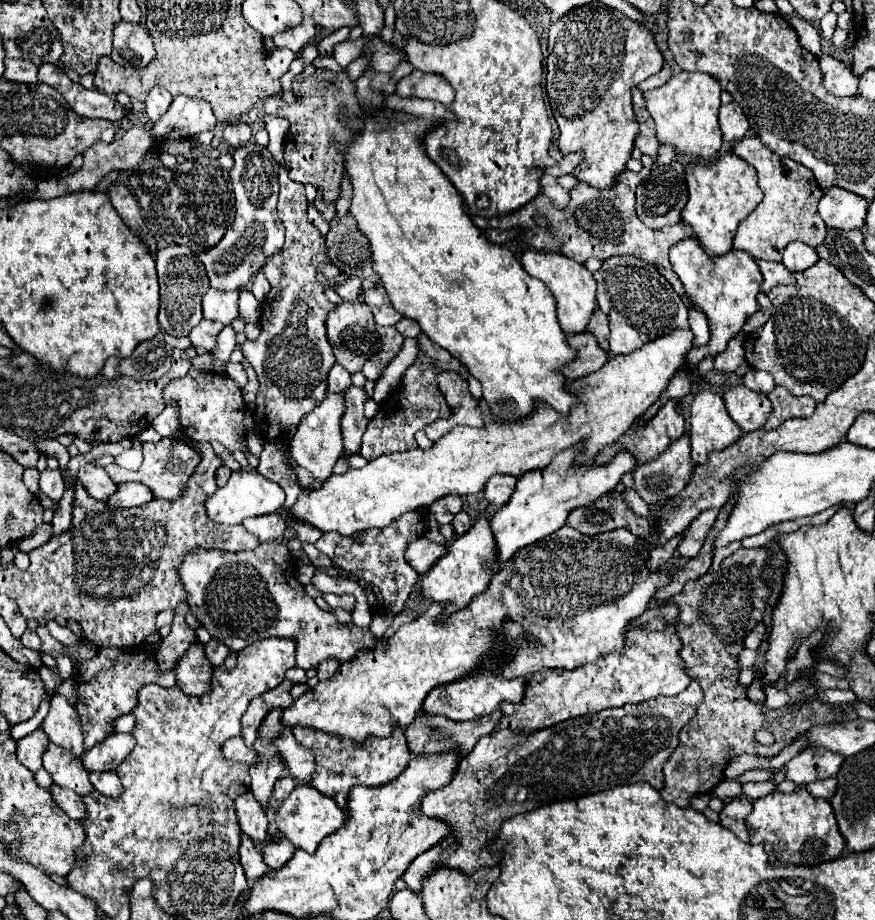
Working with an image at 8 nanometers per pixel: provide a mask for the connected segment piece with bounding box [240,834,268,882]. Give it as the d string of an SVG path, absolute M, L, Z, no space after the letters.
M242 834L242 844L240 844L240 864L242 864L242 868L244 868L244 872L246 872L246 878L248 878L250 882L262 878L262 876L268 872L264 860L262 860L262 856L260 856L260 852L258 852L256 846L250 842L250 838L244 836L244 834Z

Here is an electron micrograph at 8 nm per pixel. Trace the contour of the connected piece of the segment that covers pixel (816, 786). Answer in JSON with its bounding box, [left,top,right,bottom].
[806,778,838,800]

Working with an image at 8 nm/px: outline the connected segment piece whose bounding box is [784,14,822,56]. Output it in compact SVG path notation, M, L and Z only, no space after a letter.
M796 14L784 16L784 18L786 18L786 20L790 22L790 26L796 30L802 48L806 48L808 52L812 52L814 56L820 56L820 54L822 54L822 50L820 50L820 38L822 38L822 36L820 36L820 30L818 30L814 24L810 24L810 22L798 18Z

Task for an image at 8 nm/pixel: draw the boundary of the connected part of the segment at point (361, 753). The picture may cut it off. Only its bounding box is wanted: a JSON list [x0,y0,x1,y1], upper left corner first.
[292,728,410,808]

